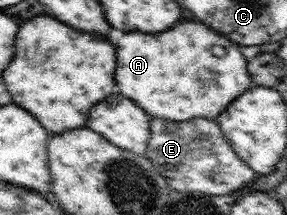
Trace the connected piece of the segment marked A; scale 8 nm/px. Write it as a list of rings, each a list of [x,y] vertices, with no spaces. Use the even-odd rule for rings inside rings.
[[[180,19],[178,25],[170,31],[162,31],[156,33],[154,37],[160,43],[148,43],[148,37],[142,33],[138,39],[138,33],[126,33],[118,45],[116,45],[116,55],[118,55],[118,65],[116,65],[116,85],[120,87],[120,93],[124,97],[130,97],[132,101],[136,101],[138,105],[150,117],[158,116],[172,121],[186,121],[192,118],[208,118],[215,120],[218,115],[228,107],[243,91],[254,85],[250,79],[247,62],[249,60],[248,53],[241,47],[237,46],[230,39],[218,35],[216,31],[212,31],[210,27],[206,27],[204,23],[194,23],[188,19]],[[214,45],[222,45],[224,47],[224,57],[216,57],[212,53]],[[200,69],[210,69],[214,81],[210,87],[202,85],[202,79],[198,81]]]

